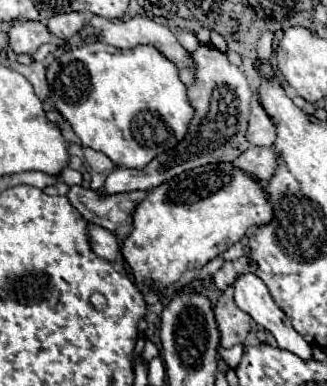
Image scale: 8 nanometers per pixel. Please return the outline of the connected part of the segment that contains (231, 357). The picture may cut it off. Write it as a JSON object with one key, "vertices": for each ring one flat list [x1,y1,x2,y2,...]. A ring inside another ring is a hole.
{"vertices":[[237,344,231,349,224,349,221,346,218,347,218,354,231,369,235,369,238,366,243,355,243,351,244,346,242,344]]}

